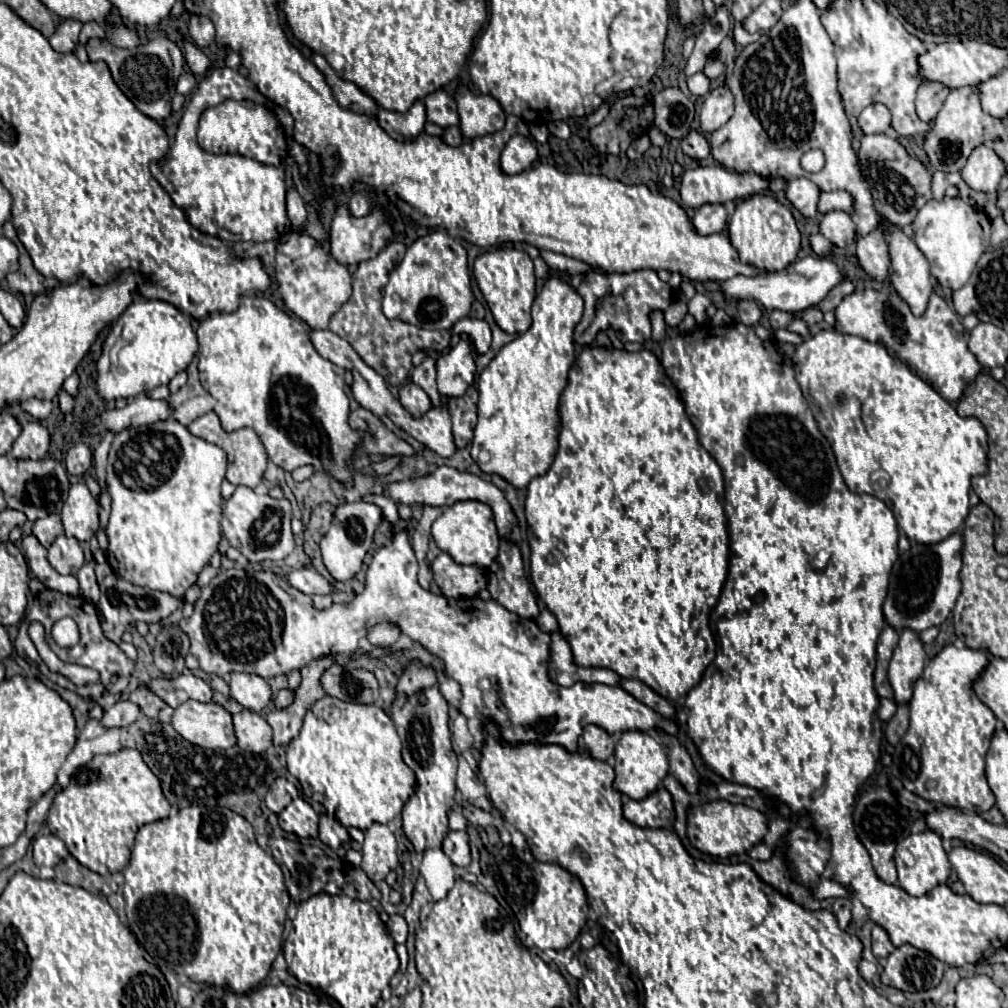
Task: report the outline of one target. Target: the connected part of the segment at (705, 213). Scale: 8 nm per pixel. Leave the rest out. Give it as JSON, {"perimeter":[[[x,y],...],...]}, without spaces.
{"perimeter":[[[705,204],[697,208],[691,222],[699,234],[721,232],[727,224],[727,208],[723,204]]]}

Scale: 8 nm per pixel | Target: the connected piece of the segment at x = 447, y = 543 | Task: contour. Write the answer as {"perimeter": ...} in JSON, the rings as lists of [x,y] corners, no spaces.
{"perimeter":[[[475,500],[457,502],[445,508],[443,514],[433,522],[431,536],[435,544],[443,552],[447,552],[457,564],[479,566],[479,568],[489,568],[495,562],[497,552],[499,552],[499,542],[501,542],[495,522],[493,522],[493,510],[487,504],[475,502]]]}

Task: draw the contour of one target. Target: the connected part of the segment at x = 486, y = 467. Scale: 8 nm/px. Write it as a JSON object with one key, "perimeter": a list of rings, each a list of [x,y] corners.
{"perimeter":[[[559,276],[547,278],[533,302],[531,326],[505,344],[479,376],[479,422],[471,442],[471,458],[481,472],[499,474],[523,490],[553,464],[559,436],[559,398],[567,386],[567,370],[575,358],[573,328],[581,320],[581,296]]]}

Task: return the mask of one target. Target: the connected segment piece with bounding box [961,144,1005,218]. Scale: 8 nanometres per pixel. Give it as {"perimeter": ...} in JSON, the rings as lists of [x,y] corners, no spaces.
{"perimeter":[[[985,144],[977,146],[971,152],[971,156],[969,156],[969,160],[967,160],[967,164],[965,164],[963,172],[961,172],[963,180],[971,188],[983,190],[983,192],[989,194],[987,196],[987,202],[985,202],[985,208],[983,208],[989,218],[995,218],[995,216],[1001,214],[995,208],[995,198],[997,198],[995,196],[995,190],[997,190],[999,180],[1001,180],[1003,174],[1005,174],[1003,160],[995,154],[995,150],[991,146],[985,146]]]}

